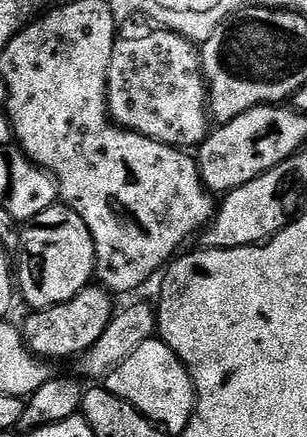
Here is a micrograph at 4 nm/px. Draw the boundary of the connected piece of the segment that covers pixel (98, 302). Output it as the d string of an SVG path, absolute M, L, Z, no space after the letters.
M90 285L75 293L75 297L71 297L71 301L63 305L55 305L42 311L30 310L25 319L25 327L23 326L25 346L30 353L46 361L69 359L72 355L80 357L95 345L95 341L99 341L99 337L103 337L115 314L113 302L114 296L104 287Z

